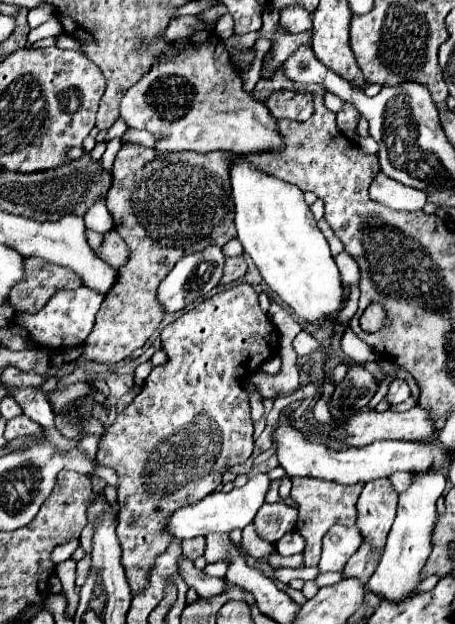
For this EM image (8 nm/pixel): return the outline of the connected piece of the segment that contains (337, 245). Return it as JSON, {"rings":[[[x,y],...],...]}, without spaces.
{"rings":[[[319,220],[319,228],[321,228],[321,232],[325,234],[325,238],[329,240],[329,246],[331,246],[331,252],[333,252],[333,256],[337,256],[339,252],[343,252],[345,250],[345,246],[343,246],[343,242],[333,234],[333,230],[323,222],[323,220]]]}

